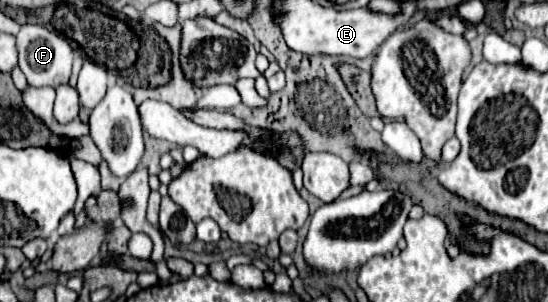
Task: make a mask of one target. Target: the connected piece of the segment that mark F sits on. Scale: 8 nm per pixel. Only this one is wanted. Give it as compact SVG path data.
M23 24L17 34L17 50L19 50L19 68L23 70L31 86L57 88L69 82L71 64L73 64L73 48L63 36L49 32L45 26L39 26L39 24Z

